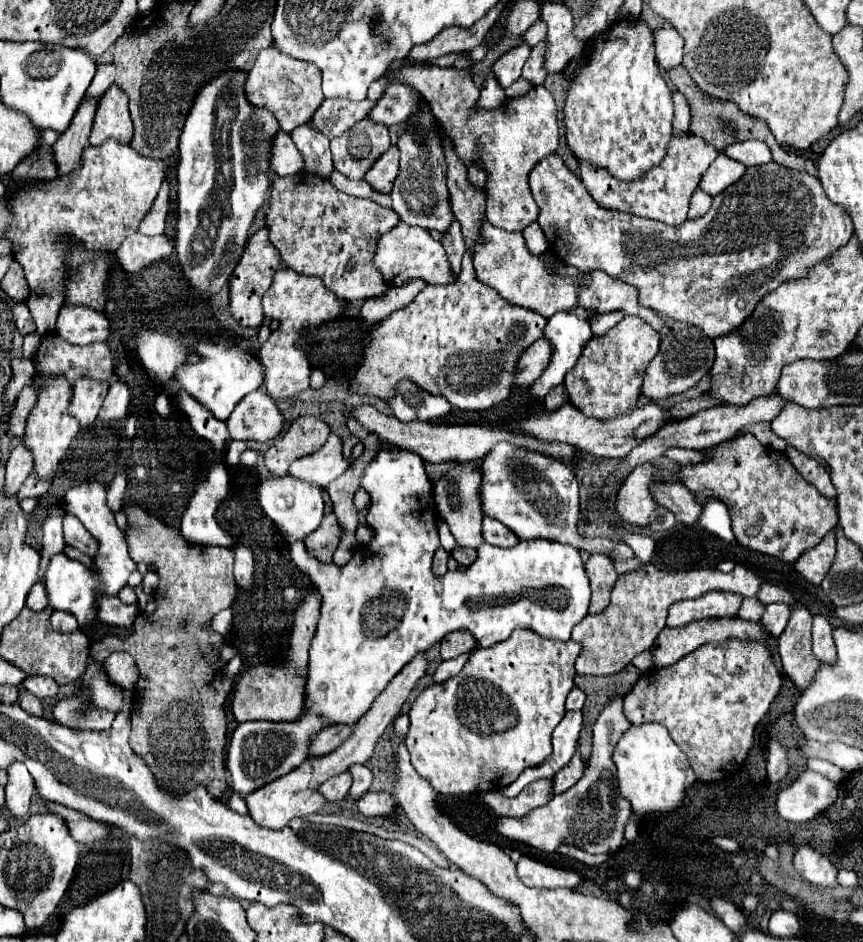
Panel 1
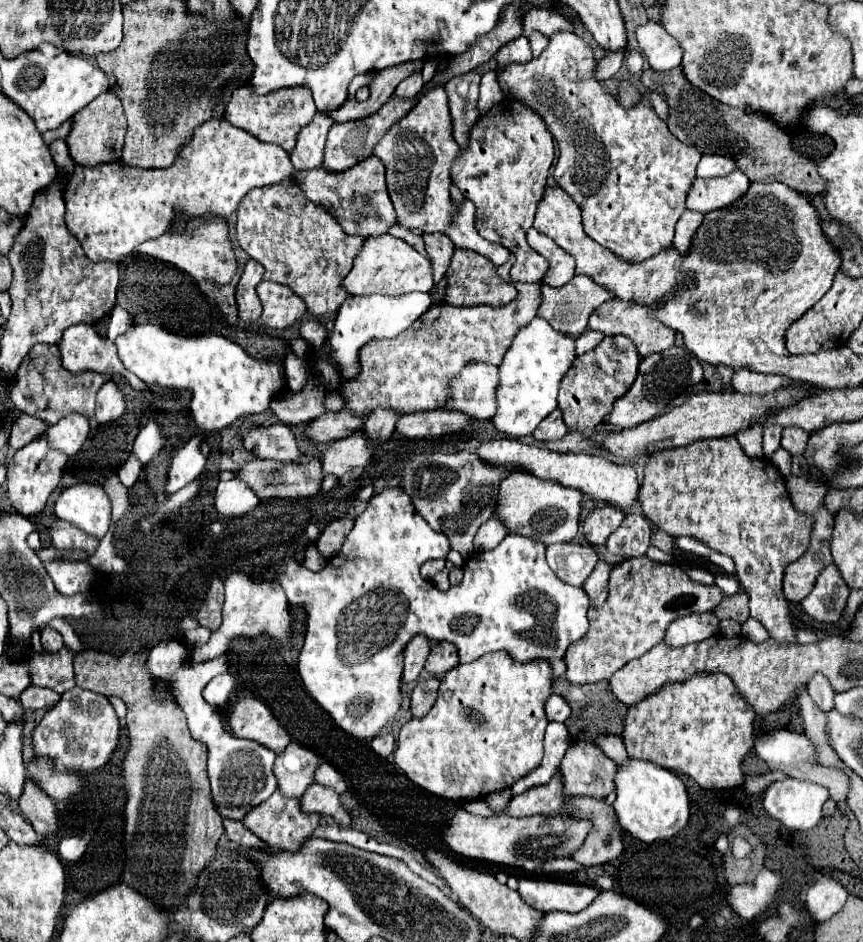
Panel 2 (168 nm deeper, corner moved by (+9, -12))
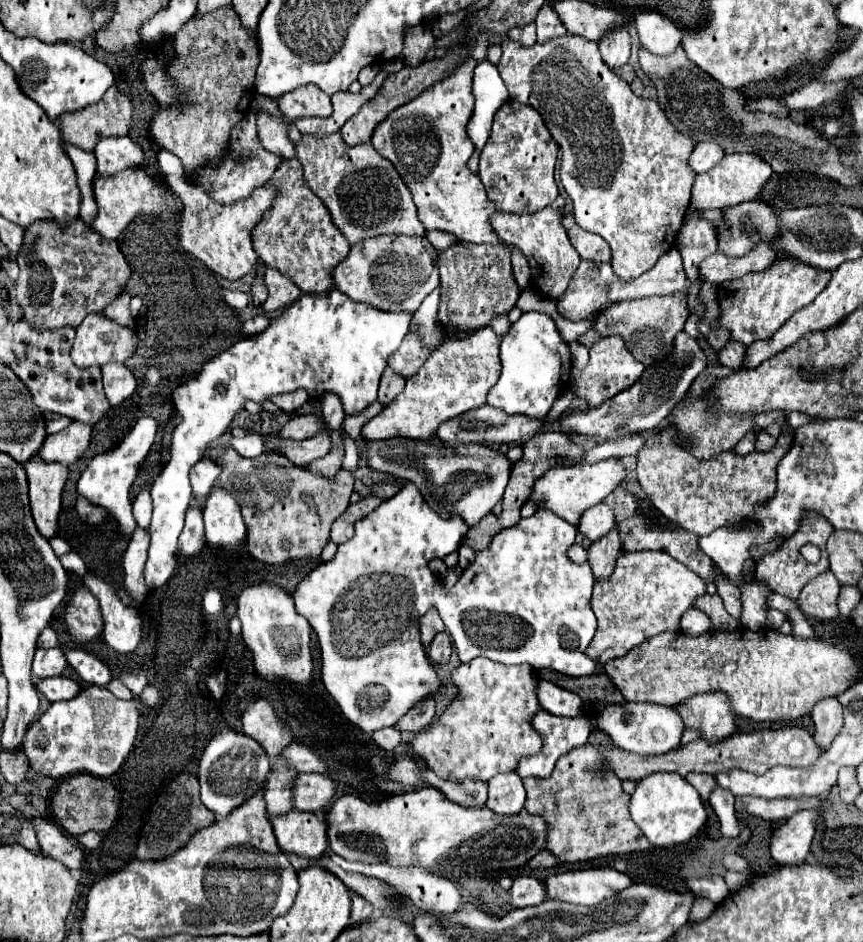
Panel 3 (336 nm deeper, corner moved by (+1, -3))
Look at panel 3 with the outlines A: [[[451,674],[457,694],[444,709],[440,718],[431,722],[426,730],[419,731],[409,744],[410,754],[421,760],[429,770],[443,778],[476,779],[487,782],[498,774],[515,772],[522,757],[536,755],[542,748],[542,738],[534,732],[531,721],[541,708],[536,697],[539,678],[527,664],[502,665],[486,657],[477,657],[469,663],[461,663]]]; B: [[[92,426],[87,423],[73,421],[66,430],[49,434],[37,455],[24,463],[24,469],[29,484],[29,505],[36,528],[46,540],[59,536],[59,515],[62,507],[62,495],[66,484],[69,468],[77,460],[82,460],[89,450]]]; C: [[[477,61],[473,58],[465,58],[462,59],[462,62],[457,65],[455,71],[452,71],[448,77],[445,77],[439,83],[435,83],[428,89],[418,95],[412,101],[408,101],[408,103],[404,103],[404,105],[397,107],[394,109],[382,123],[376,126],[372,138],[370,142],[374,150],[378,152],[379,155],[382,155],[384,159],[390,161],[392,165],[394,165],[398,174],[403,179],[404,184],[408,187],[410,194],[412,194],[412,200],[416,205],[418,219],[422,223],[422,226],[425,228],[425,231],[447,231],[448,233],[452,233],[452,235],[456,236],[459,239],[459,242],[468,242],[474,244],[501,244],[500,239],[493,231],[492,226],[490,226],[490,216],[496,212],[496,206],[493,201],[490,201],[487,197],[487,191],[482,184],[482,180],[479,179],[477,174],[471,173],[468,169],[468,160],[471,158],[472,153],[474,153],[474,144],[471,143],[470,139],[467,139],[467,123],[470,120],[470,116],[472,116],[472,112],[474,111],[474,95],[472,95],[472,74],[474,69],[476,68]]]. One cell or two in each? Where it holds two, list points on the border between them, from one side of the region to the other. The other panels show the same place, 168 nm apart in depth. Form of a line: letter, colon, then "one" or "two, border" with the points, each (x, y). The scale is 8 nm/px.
A: one
B: two, border (37, 453), (46, 463), (57, 462), (69, 467)
C: one

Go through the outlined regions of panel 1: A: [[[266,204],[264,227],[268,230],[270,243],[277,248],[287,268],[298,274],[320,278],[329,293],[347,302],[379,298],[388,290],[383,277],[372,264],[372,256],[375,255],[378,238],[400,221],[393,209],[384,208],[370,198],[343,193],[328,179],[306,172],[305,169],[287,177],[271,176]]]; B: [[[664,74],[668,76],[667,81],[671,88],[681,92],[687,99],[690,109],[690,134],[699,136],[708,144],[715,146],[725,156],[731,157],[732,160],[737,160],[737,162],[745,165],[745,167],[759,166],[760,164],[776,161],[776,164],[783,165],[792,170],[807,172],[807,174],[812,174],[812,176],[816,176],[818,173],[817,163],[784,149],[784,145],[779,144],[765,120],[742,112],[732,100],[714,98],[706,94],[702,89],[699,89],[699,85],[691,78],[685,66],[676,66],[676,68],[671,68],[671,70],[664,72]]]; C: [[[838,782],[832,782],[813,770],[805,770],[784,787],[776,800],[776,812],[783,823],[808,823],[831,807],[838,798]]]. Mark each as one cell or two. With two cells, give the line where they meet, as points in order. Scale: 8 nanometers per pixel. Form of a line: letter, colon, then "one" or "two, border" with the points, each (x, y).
A: one
B: two, border (721, 152), (729, 143), (754, 138), (761, 140), (767, 146), (772, 160)
C: one

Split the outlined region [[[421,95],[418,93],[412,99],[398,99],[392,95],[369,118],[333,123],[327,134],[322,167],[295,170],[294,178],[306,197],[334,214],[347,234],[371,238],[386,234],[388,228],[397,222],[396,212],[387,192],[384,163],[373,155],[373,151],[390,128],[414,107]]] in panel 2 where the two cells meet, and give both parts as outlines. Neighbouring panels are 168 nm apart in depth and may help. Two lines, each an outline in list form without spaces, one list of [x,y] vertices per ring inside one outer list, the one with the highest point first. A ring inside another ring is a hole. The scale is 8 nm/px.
[[[418,93],[415,98],[412,99],[398,99],[398,97],[392,95],[390,99],[386,101],[386,104],[382,105],[382,108],[378,109],[377,112],[375,112],[373,116],[369,116],[369,118],[339,124],[333,123],[333,126],[327,134],[322,167],[326,169],[327,172],[340,173],[350,170],[354,165],[372,156],[374,148],[377,147],[382,137],[414,107],[414,104],[418,102],[421,95],[421,93]]]
[[[374,155],[344,172],[330,173],[320,167],[295,170],[294,178],[310,201],[336,216],[347,234],[371,238],[386,234],[388,228],[397,222],[396,212],[387,192],[384,163]]]

